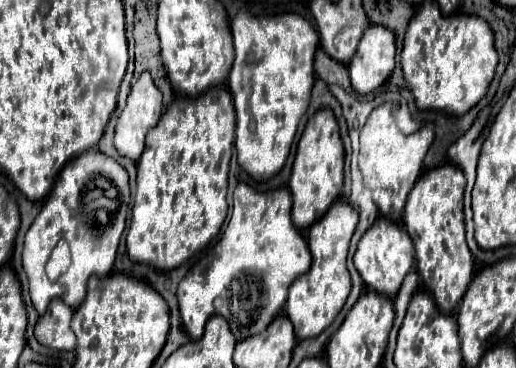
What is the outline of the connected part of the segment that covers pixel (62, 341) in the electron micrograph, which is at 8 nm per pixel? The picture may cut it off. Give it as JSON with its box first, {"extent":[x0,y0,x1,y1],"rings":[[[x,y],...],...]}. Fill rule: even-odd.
{"extent":[35,298,75,352],"rings":[[[59,298],[53,300],[45,316],[41,316],[35,326],[37,342],[53,350],[63,350],[63,352],[75,350],[75,334],[71,332],[69,326],[71,318],[73,310]]]}

